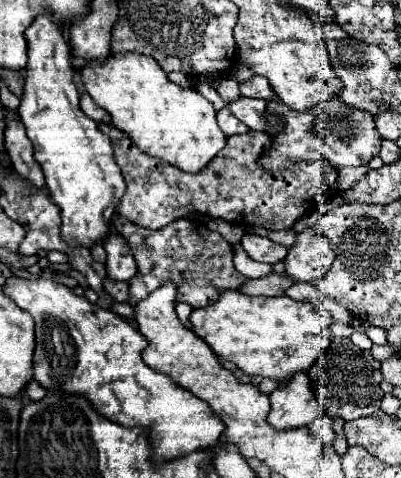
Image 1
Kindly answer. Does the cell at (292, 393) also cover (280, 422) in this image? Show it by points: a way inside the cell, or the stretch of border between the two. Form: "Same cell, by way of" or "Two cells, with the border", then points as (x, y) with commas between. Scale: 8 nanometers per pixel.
Same cell, by way of (288, 418)

